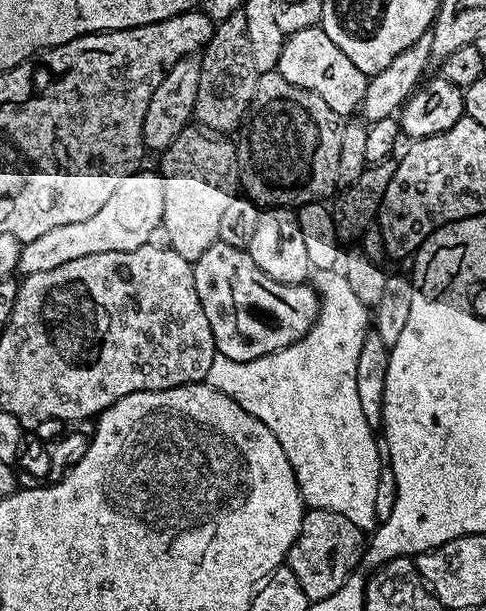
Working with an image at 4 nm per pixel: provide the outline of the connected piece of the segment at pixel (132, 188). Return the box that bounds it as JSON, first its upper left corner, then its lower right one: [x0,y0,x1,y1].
[16,168,163,276]

